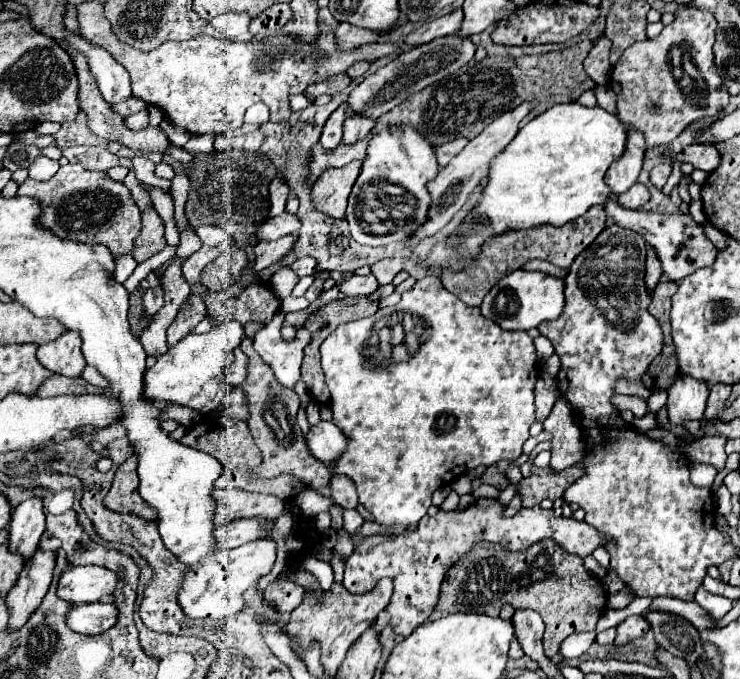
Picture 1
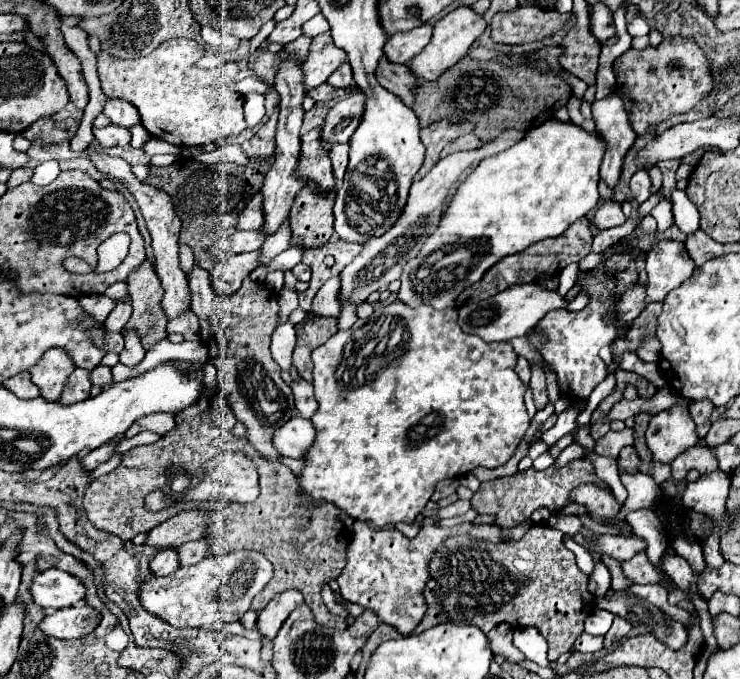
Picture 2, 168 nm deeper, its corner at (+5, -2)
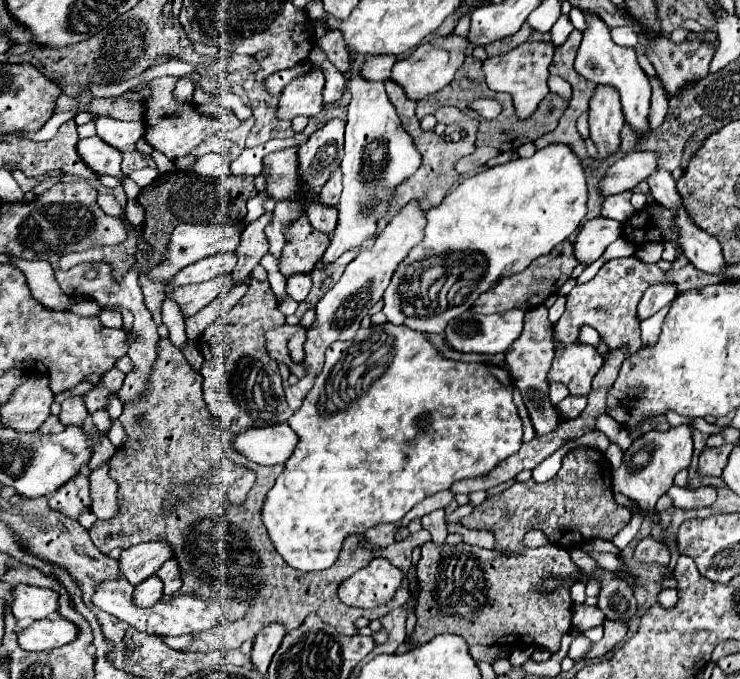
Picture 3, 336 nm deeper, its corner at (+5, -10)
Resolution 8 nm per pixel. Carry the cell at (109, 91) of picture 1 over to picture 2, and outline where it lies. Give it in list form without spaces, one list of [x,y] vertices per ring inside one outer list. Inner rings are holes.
[[[110,97],[104,105],[104,111],[102,111],[112,123],[116,125],[122,125],[122,127],[134,127],[134,125],[140,125],[140,115],[136,111],[136,107],[132,107],[132,103],[128,103],[126,99],[116,99],[116,97]]]

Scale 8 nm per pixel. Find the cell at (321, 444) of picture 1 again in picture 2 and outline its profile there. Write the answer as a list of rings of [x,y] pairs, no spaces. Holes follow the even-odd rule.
[[[294,415],[288,423],[274,431],[274,445],[282,457],[304,459],[308,447],[316,441],[316,429],[312,427],[310,419]]]

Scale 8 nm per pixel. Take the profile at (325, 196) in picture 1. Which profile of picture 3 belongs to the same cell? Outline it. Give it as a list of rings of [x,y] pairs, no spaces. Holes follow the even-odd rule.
[[[302,215],[286,229],[286,245],[280,257],[280,273],[288,279],[294,273],[310,273],[316,261],[324,255],[330,239],[328,235],[316,231],[308,217]]]

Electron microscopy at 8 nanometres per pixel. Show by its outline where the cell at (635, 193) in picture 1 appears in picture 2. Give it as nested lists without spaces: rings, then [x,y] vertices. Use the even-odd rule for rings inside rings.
[[[606,201],[602,207],[596,209],[596,215],[594,215],[594,225],[600,227],[600,229],[610,229],[610,227],[616,227],[616,225],[622,225],[626,221],[624,213],[622,213],[622,203],[618,201]]]

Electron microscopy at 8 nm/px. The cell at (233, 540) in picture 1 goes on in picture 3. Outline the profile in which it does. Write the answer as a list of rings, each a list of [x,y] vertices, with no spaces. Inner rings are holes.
[[[168,559],[158,571],[156,575],[162,579],[164,583],[164,595],[174,595],[180,589],[180,567],[176,563],[176,559]]]

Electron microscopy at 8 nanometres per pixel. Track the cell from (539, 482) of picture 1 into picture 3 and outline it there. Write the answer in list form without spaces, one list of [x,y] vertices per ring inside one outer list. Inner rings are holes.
[[[574,447],[564,455],[562,469],[556,473],[554,479],[550,479],[546,483],[536,483],[532,479],[526,483],[514,483],[510,489],[488,497],[482,505],[476,505],[474,511],[460,521],[460,525],[468,527],[468,529],[492,531],[496,537],[494,551],[508,553],[508,555],[520,555],[526,551],[522,539],[532,529],[540,529],[548,537],[550,543],[562,545],[564,549],[580,547],[582,543],[586,543],[590,539],[610,541],[632,519],[632,513],[626,507],[618,507],[618,503],[614,501],[610,479],[612,479],[612,467],[602,451],[592,449],[592,447]]]

